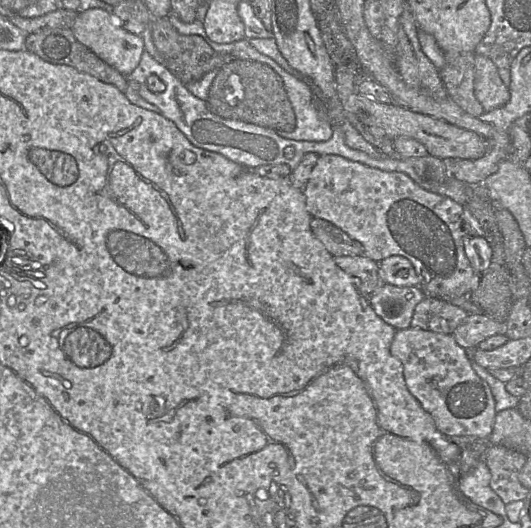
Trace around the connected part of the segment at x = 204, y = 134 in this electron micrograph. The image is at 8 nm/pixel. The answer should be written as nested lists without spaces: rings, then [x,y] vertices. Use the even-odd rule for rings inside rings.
[[[146,51],[143,52],[138,66],[126,78],[129,80],[129,86],[139,83],[139,95],[147,102],[157,106],[161,111],[161,115],[172,121],[194,146],[219,153],[246,169],[254,169],[262,165],[286,164],[293,170],[308,153],[316,153],[320,156],[338,155],[350,161],[359,162],[387,172],[390,172],[390,170],[401,170],[426,190],[449,197],[461,205],[465,205],[468,200],[466,186],[469,185],[456,180],[450,175],[446,182],[436,184],[433,181],[419,177],[414,168],[403,159],[394,157],[374,158],[365,152],[350,148],[345,142],[342,129],[342,124],[345,120],[345,110],[338,97],[337,90],[334,99],[326,102],[326,114],[333,125],[333,136],[324,142],[295,141],[283,138],[270,129],[243,121],[225,119],[214,114],[205,101],[194,96],[174,74]],[[150,75],[156,75],[162,80],[165,85],[165,89],[162,92],[153,93],[147,89],[145,81]]]

